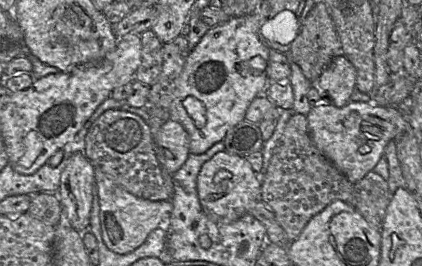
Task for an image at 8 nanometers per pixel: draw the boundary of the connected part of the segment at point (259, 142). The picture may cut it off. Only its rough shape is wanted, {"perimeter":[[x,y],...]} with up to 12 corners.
{"perimeter":[[243,120],[226,133],[226,152],[245,157],[261,151],[257,124]]}

